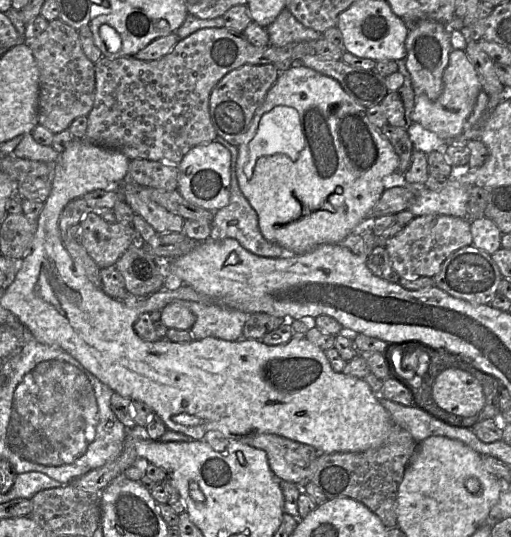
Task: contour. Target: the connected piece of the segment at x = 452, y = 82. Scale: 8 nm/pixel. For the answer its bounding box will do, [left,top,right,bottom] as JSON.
[412,49,482,140]

